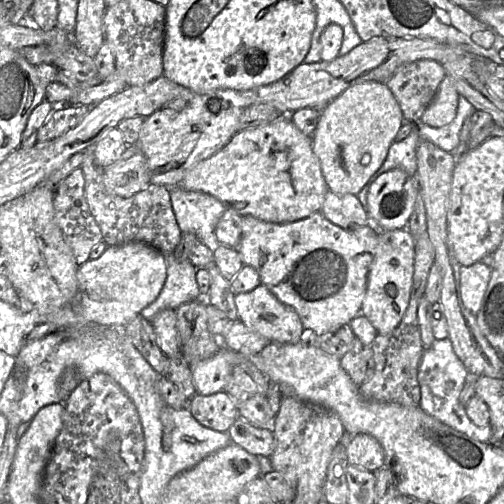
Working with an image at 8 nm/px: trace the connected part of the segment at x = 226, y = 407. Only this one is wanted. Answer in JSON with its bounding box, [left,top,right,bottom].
[187,391,238,432]

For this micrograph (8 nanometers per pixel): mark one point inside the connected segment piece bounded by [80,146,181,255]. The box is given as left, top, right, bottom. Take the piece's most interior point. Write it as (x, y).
(147, 216)

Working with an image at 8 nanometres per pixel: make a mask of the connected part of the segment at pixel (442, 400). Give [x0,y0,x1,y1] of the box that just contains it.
[418,337,492,443]

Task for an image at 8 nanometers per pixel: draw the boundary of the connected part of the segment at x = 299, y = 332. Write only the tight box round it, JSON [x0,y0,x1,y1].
[234,284,303,343]

